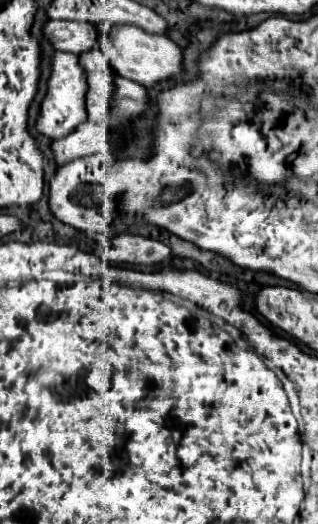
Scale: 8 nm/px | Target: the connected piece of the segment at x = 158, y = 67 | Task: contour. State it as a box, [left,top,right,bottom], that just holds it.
[100,25,184,89]

